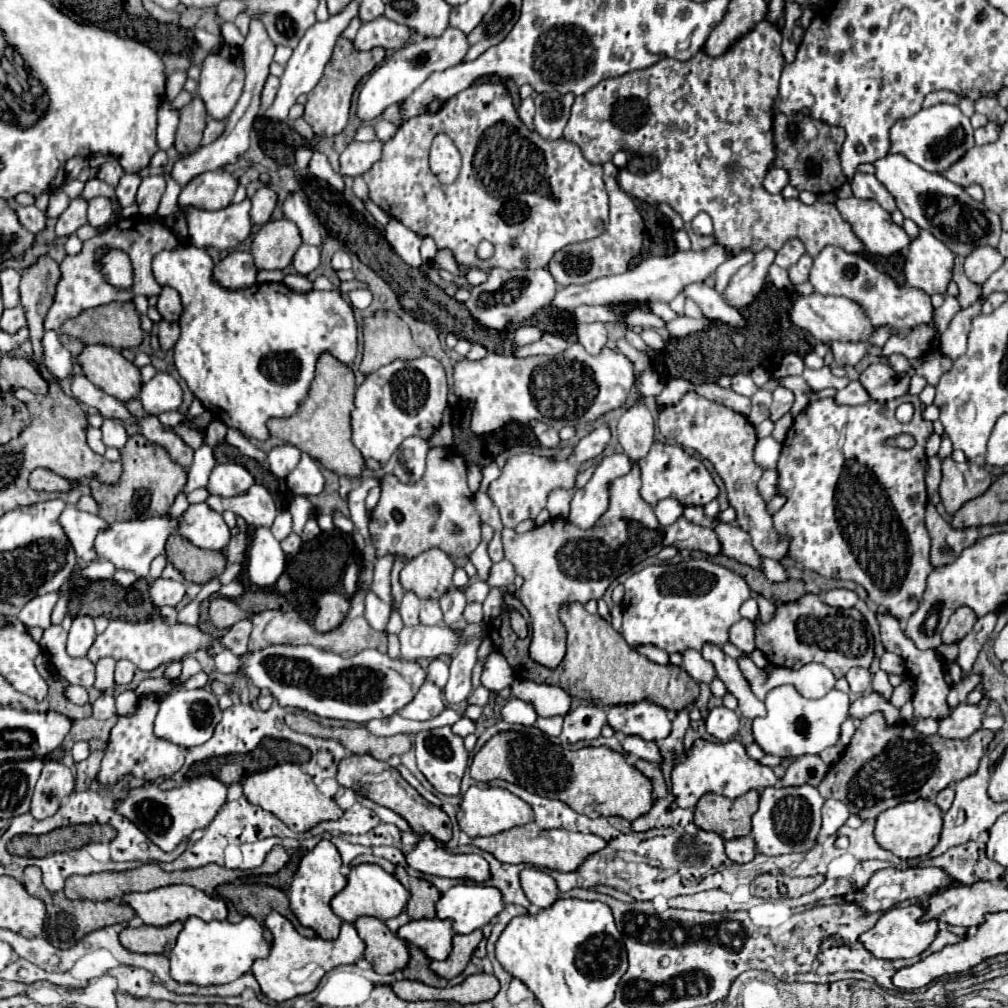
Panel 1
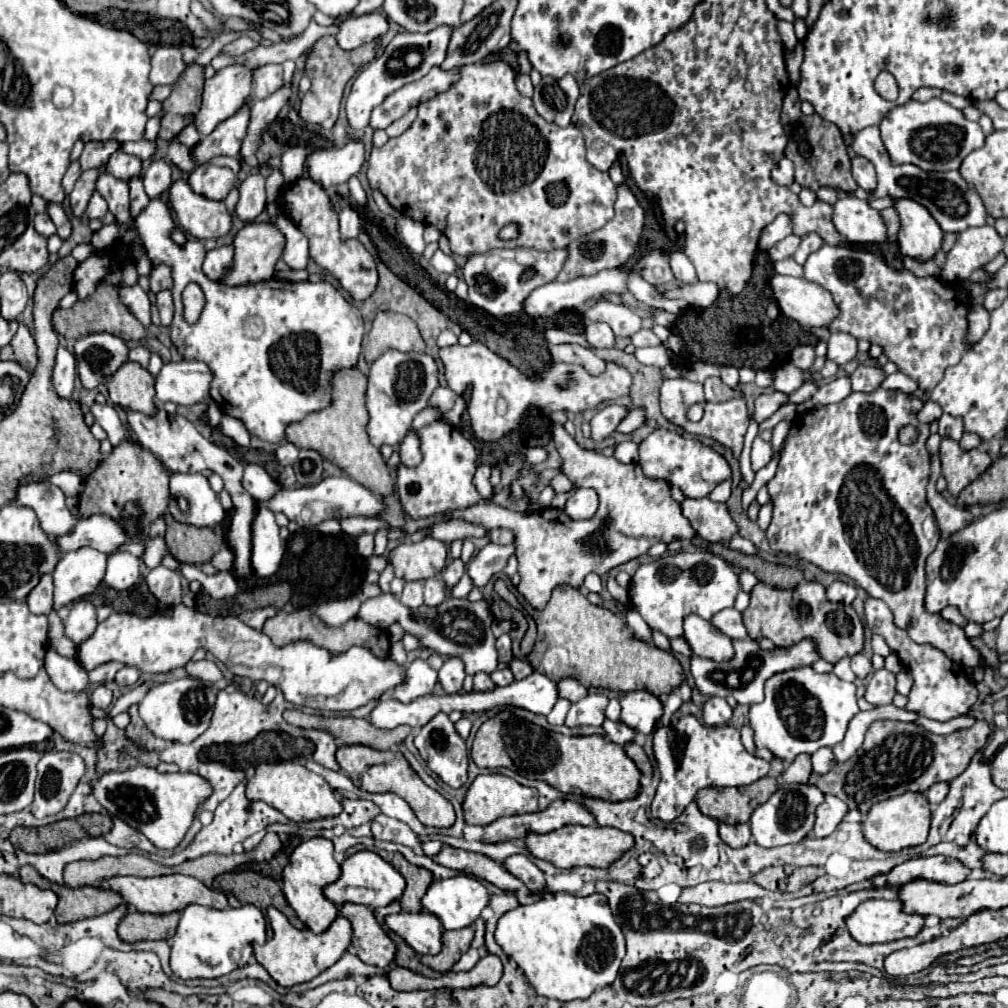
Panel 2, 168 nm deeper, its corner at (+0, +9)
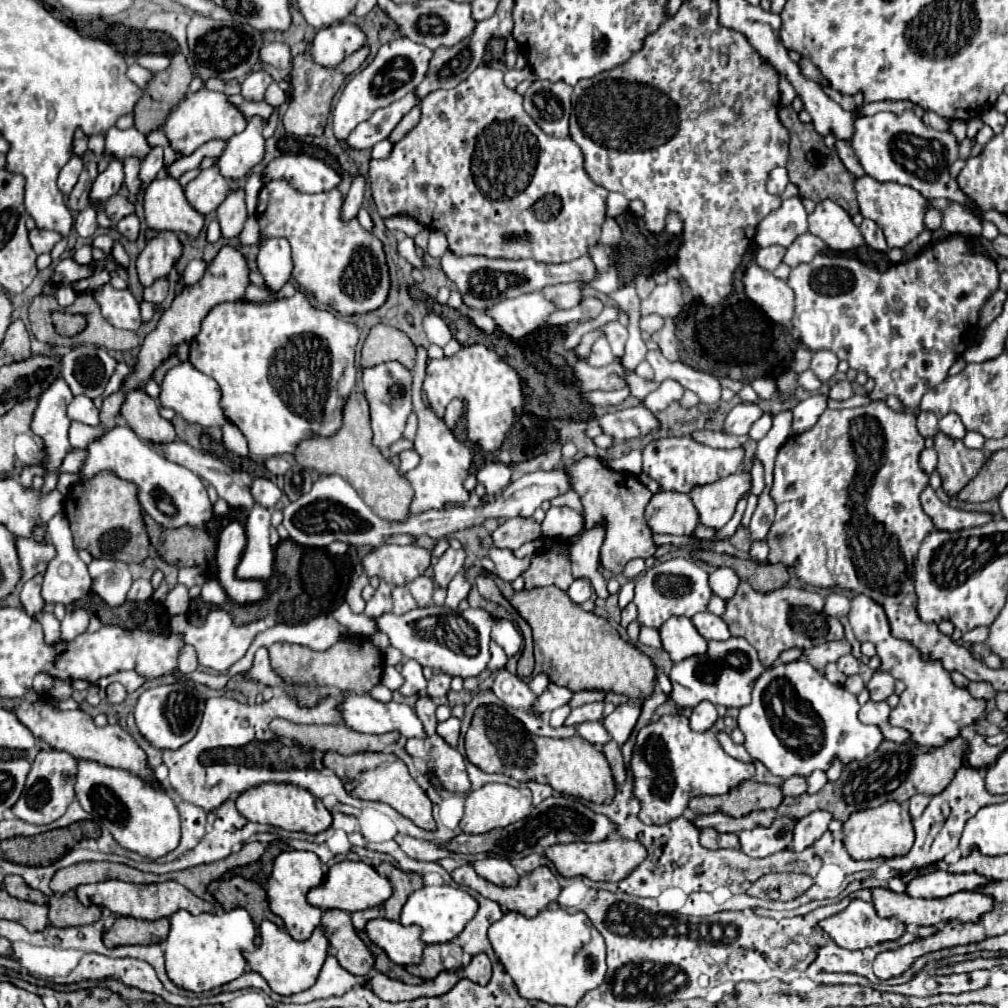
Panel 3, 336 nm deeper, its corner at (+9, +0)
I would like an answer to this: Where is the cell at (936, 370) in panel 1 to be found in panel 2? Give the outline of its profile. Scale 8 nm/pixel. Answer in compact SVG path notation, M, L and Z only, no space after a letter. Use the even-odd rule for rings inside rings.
M823 244L817 252L813 252L805 262L805 278L809 282L815 282L831 292L839 316L831 320L825 328L831 332L847 332L855 336L857 340L867 340L871 344L879 344L883 348L883 354L887 360L897 364L897 370L909 376L917 386L925 392L931 392L943 378L945 370L949 366L955 366L961 360L961 354L965 350L963 336L967 334L967 312L971 306L967 282L971 284L987 284L993 276L985 268L977 268L967 280L957 280L951 286L947 282L941 282L937 276L925 276L919 278L909 270L891 270L883 260L873 256L865 250L853 250L845 244L829 246Z

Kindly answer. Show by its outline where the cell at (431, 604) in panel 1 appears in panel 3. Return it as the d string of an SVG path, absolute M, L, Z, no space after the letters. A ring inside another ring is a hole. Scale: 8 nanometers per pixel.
M422 575L418 579L414 579L410 585L408 585L412 597L416 599L418 607L428 607L432 603L432 593L434 593L434 583L430 577Z

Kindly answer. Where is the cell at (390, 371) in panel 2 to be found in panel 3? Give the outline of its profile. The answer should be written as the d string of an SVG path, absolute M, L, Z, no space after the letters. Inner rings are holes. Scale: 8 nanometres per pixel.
M388 361L364 369L362 385L364 385L364 395L370 403L370 425L374 431L372 443L382 451L402 437L406 419L412 413L412 373L402 363Z

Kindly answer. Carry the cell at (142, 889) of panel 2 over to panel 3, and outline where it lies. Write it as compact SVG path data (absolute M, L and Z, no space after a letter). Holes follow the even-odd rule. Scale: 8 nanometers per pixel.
M102 881L102 883L92 883L92 885L80 885L76 889L78 901L82 905L100 905L116 915L124 917L136 917L136 919L162 919L162 917L172 917L176 911L184 909L192 915L200 913L214 913L214 905L196 897L192 891L188 891L184 885L176 881L166 881L166 883L152 883L152 885L136 885L136 883L124 883L124 881Z

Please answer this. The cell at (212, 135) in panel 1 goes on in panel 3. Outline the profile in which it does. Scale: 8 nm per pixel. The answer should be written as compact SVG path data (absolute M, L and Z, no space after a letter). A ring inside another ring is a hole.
M114 127L110 129L110 133L106 133L104 139L106 139L106 153L116 159L124 159L130 155L144 159L152 151L152 145L146 141L146 135L140 133L136 127L130 127L126 131Z

